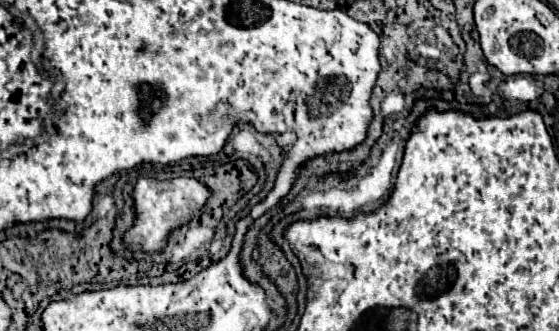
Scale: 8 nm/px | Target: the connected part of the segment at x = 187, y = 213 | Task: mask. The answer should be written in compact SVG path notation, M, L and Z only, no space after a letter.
M140 178L132 194L136 222L132 230L126 234L126 246L130 250L146 250L146 252L162 250L168 232L186 224L204 206L208 196L210 190L196 178L172 178L164 182L152 178Z

